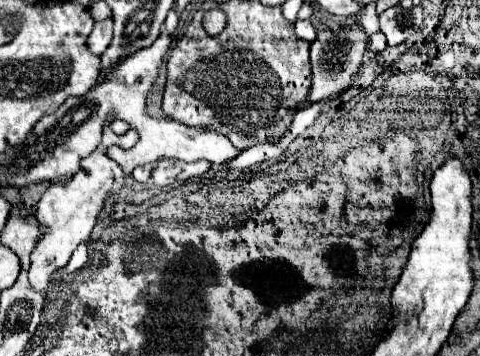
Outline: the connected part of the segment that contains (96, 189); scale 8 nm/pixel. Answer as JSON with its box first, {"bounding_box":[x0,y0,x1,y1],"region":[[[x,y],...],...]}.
{"bounding_box":[30,123,138,293],"region":[[[108,123],[104,125],[102,131],[102,141],[100,145],[94,149],[94,153],[90,153],[80,165],[82,169],[68,181],[68,183],[54,183],[48,187],[48,191],[42,195],[42,199],[36,205],[36,219],[46,225],[50,231],[40,239],[40,243],[36,245],[34,253],[32,253],[32,267],[30,267],[30,283],[36,291],[44,293],[46,285],[48,285],[48,277],[52,275],[52,271],[64,267],[72,255],[72,251],[90,237],[98,213],[102,211],[104,199],[106,195],[112,191],[114,181],[120,183],[120,189],[126,183],[126,175],[124,169],[120,169],[120,165],[116,161],[112,161],[108,157],[108,149],[112,145],[118,145],[122,149],[132,149],[138,141],[138,133],[134,133],[134,129],[126,131],[124,135],[116,135],[110,131]]]}

